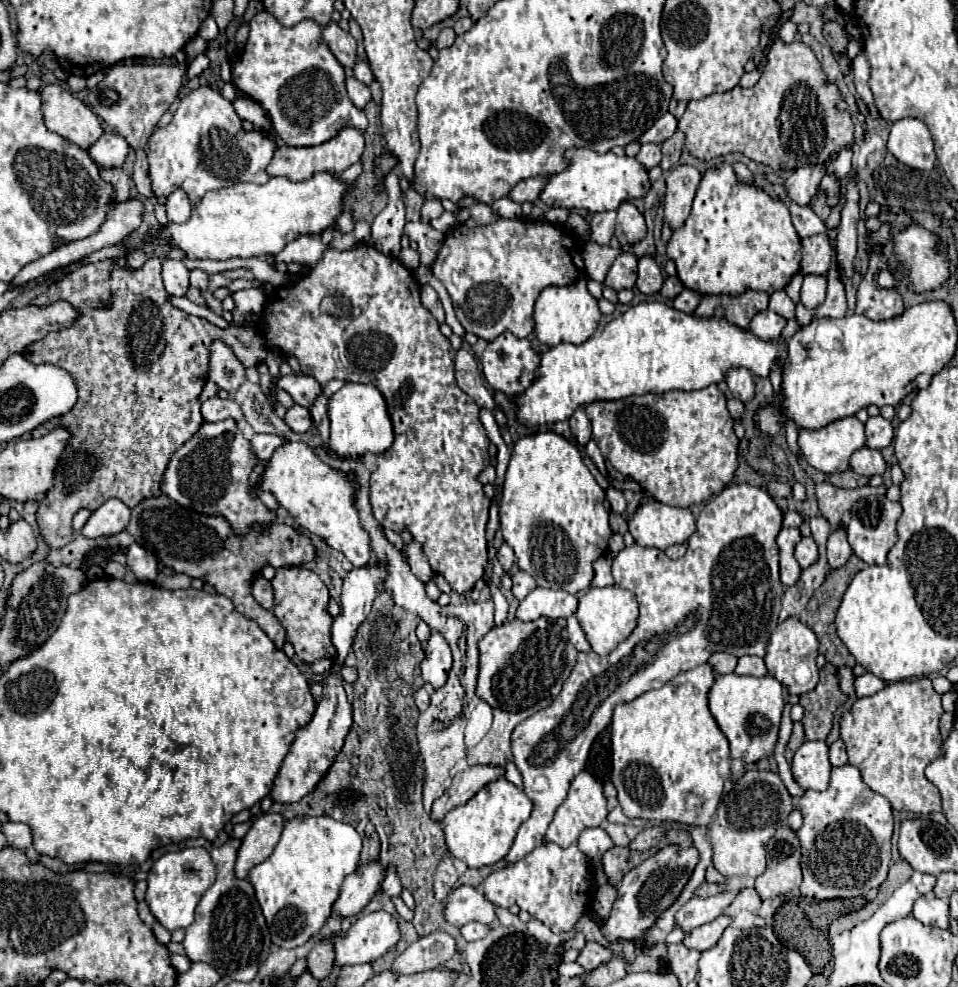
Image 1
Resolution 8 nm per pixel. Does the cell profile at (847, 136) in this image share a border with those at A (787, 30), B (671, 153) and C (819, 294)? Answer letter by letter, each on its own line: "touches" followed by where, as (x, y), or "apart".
A: touches (783, 41)
B: touches (683, 135)
C: apart

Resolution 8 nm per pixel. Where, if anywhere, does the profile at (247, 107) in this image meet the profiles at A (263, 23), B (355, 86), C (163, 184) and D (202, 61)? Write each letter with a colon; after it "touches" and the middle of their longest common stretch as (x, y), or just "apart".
A: touches (261, 107)
B: apart
C: touches (235, 112)
D: apart

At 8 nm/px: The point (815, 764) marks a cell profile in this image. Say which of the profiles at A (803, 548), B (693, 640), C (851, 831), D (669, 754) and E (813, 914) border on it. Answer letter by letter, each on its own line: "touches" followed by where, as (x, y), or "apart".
A: apart
B: apart
C: touches (827, 786)
D: apart
E: apart

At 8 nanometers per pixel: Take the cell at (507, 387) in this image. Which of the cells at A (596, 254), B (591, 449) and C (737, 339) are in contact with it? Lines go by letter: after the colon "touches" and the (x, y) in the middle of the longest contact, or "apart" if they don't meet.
A: apart
B: apart
C: touches (533, 378)

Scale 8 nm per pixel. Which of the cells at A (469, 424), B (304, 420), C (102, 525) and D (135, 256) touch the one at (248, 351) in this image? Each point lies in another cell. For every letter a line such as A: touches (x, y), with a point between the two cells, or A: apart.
A: touches (263, 337)
B: apart
C: touches (117, 499)
D: touches (138, 267)

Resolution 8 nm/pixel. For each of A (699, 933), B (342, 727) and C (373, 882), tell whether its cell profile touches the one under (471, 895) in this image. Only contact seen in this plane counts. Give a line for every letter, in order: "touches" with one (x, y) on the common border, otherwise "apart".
A: apart
B: apart
C: apart

